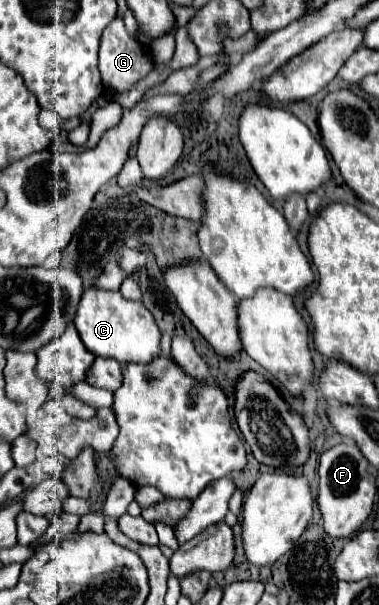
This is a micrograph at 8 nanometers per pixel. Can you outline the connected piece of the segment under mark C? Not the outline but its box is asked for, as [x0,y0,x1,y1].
[75,287,161,365]

